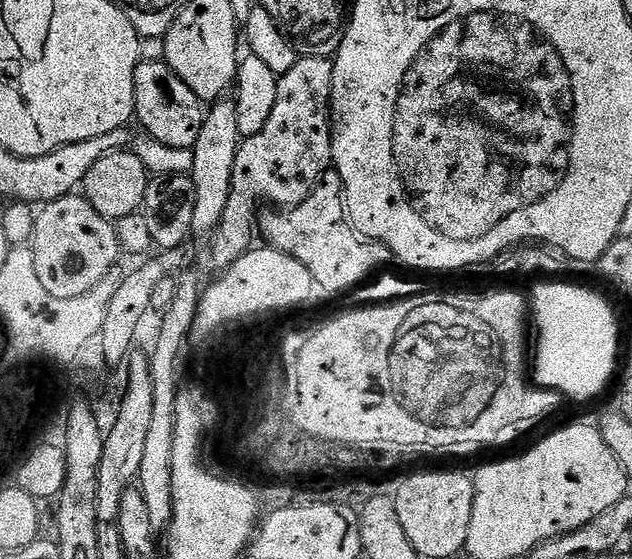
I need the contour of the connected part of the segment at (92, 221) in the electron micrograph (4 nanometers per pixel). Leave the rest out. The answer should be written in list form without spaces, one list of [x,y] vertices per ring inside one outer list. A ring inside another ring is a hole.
[[[68,195],[56,201],[46,202],[36,212],[33,252],[37,279],[41,279],[45,291],[49,291],[49,295],[53,295],[57,299],[77,299],[77,295],[85,295],[85,291],[93,291],[93,287],[97,287],[97,283],[101,283],[101,279],[105,279],[105,275],[109,275],[109,271],[120,264],[118,228],[108,217],[101,216],[87,202],[86,197]]]

